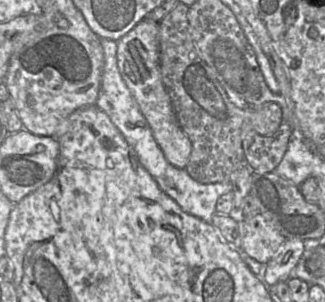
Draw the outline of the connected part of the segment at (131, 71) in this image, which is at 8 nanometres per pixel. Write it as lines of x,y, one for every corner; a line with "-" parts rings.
144,19
117,41
117,65
166,160
177,168
185,169
192,145
177,121
170,97
162,83
159,69
159,22

